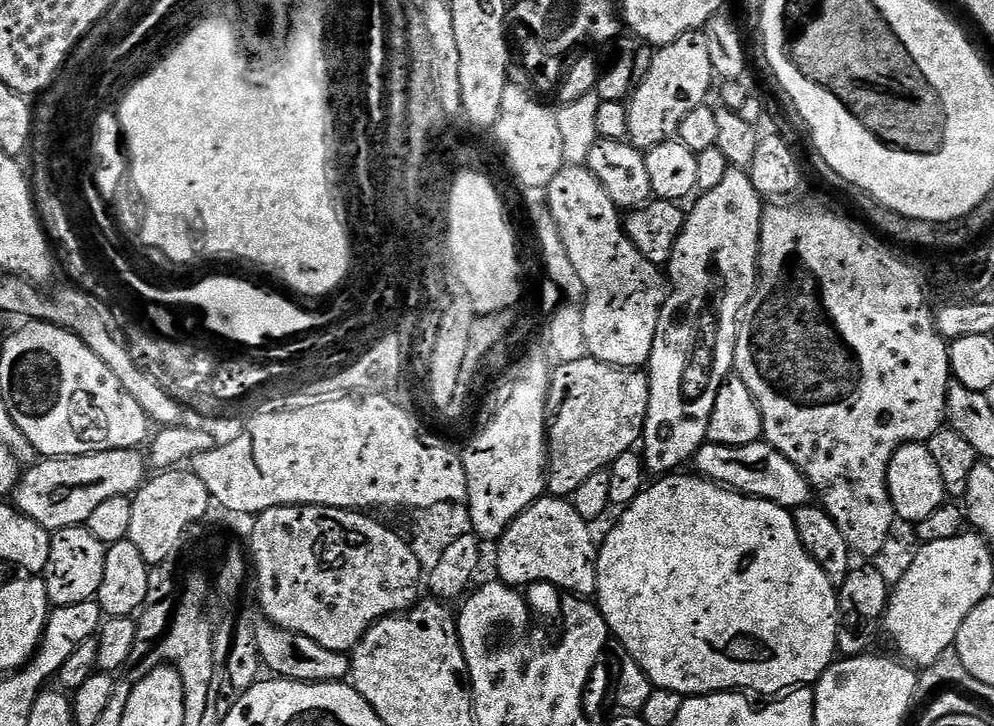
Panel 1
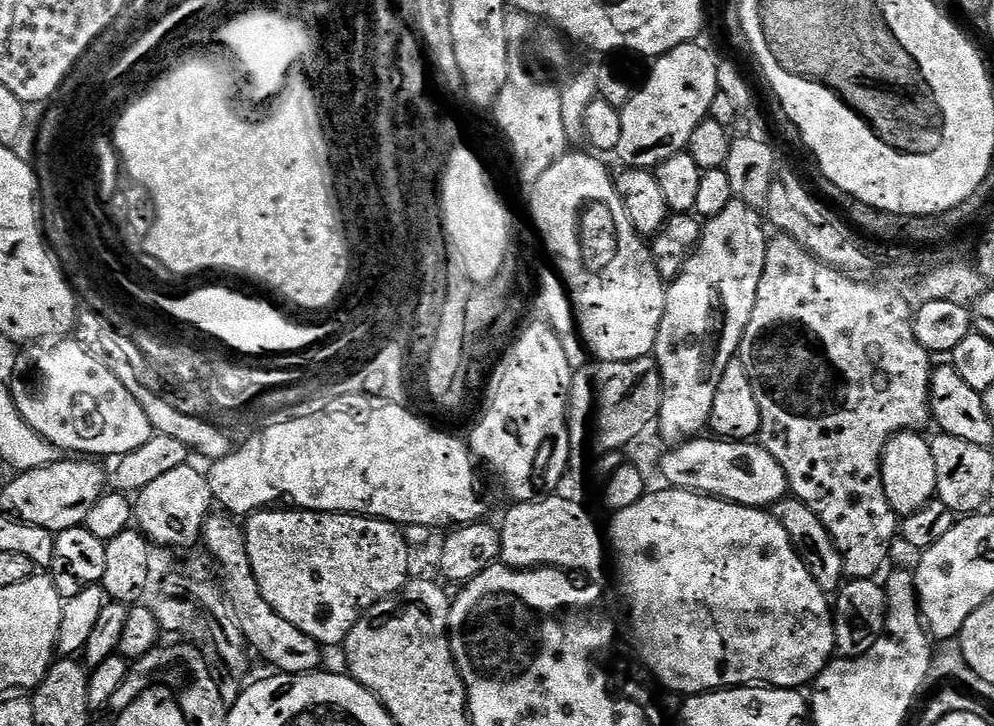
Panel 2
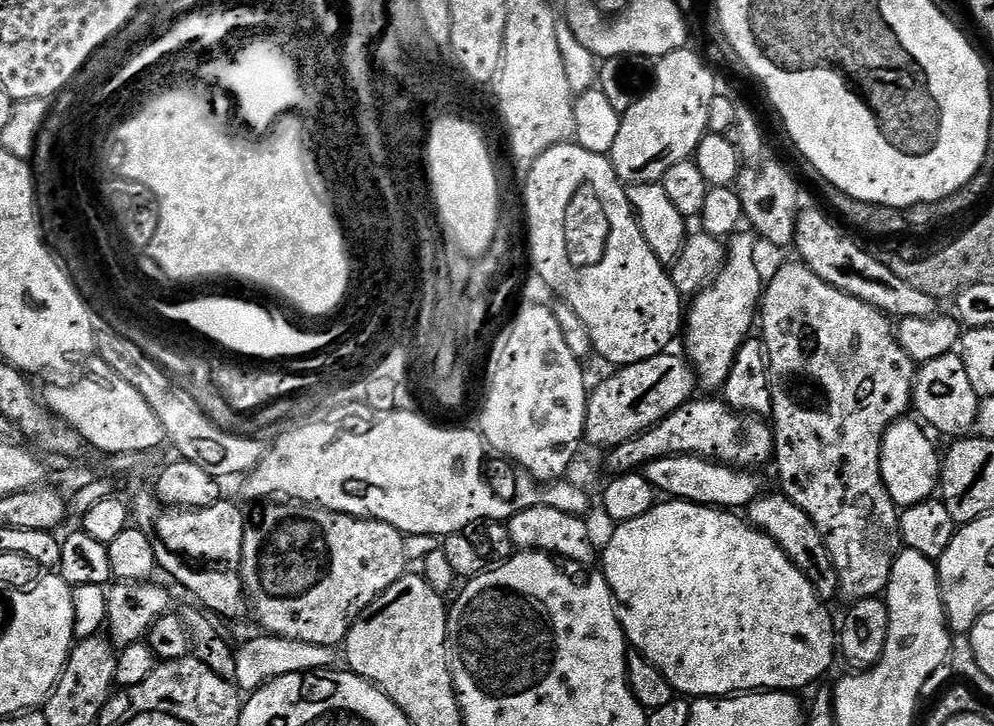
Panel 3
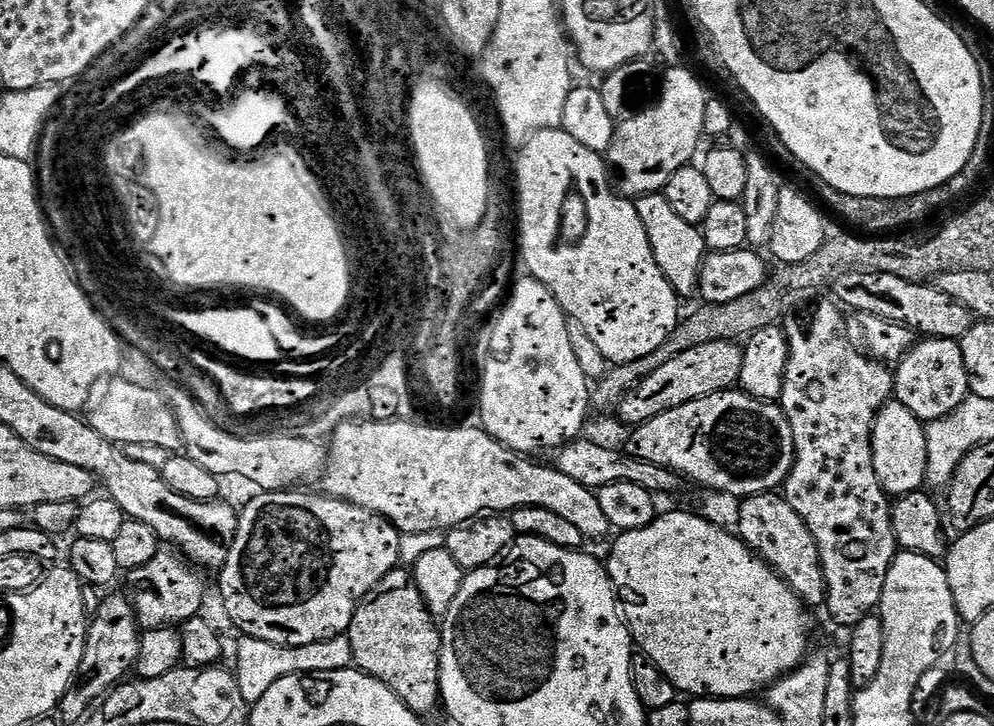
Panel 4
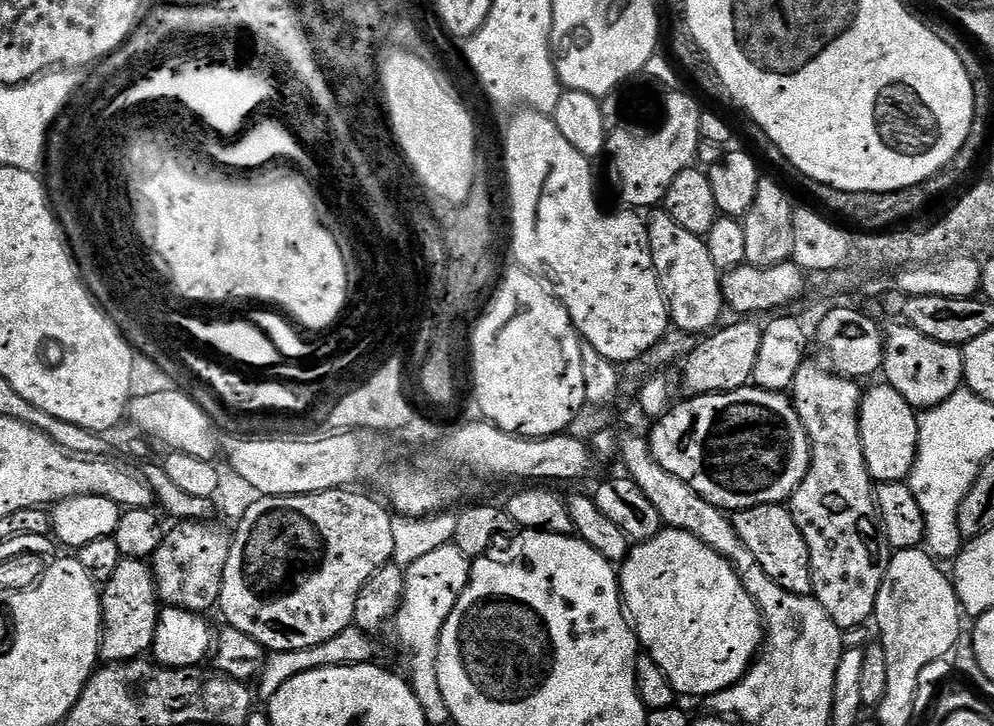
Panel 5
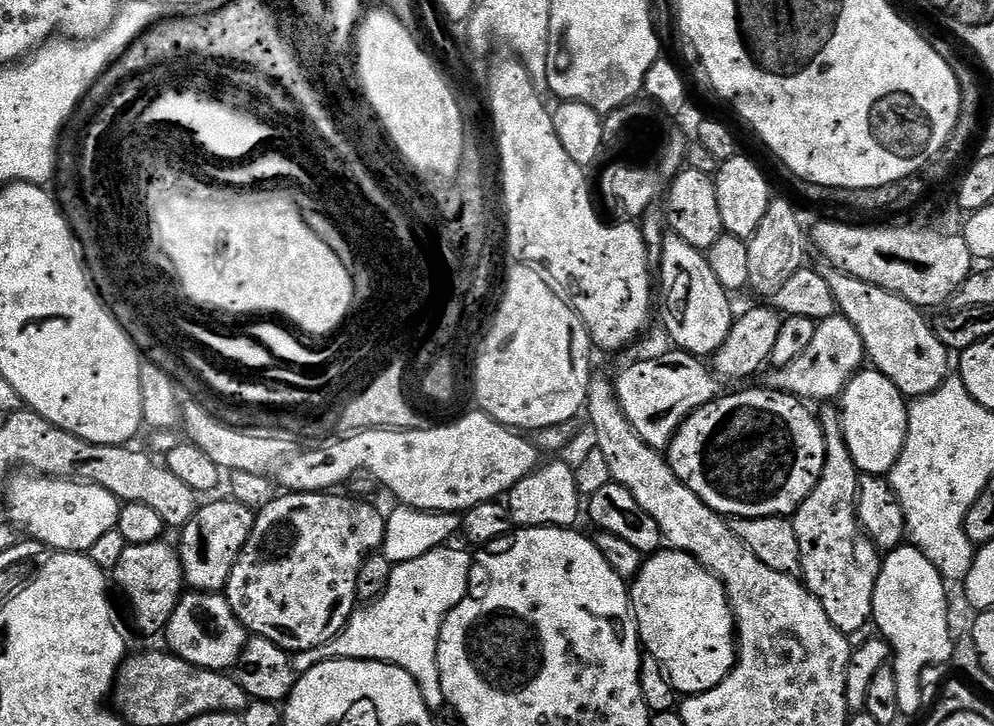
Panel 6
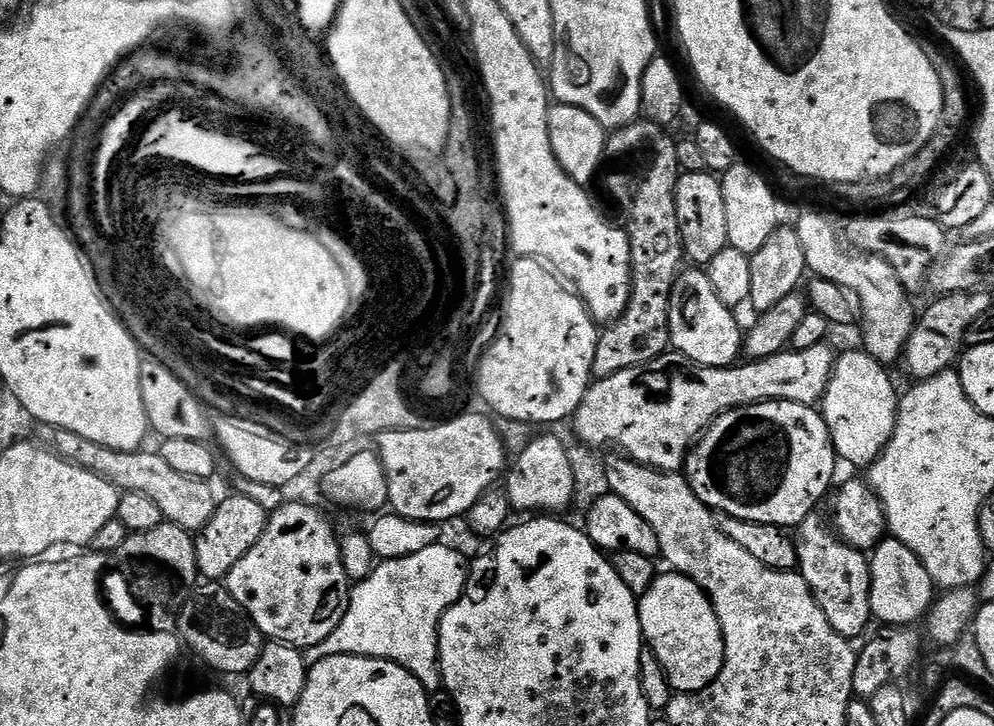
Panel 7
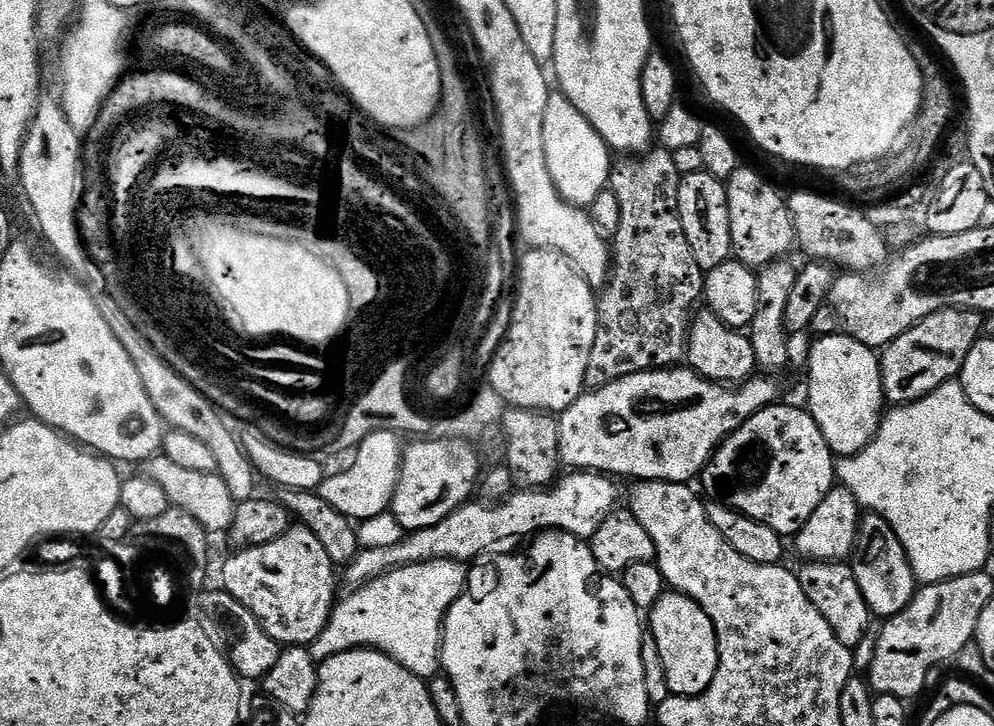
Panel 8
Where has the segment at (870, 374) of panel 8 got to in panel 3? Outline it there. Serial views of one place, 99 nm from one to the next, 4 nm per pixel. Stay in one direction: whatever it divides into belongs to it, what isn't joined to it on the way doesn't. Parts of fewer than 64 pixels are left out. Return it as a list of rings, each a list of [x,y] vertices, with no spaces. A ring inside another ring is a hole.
[[[912,418],[896,420],[886,430],[880,451],[880,469],[886,490],[890,494],[890,498],[896,503],[897,509],[903,510],[923,500],[931,500],[937,491],[940,482],[942,456],[939,451],[936,453],[931,438],[933,439]]]

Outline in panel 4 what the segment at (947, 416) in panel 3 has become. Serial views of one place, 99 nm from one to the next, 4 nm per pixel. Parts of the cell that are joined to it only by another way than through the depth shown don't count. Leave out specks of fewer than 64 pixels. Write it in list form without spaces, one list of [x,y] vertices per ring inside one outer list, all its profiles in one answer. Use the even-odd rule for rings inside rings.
[[[921,339],[894,368],[894,400],[925,422],[946,418],[970,395],[966,362],[958,340]]]

